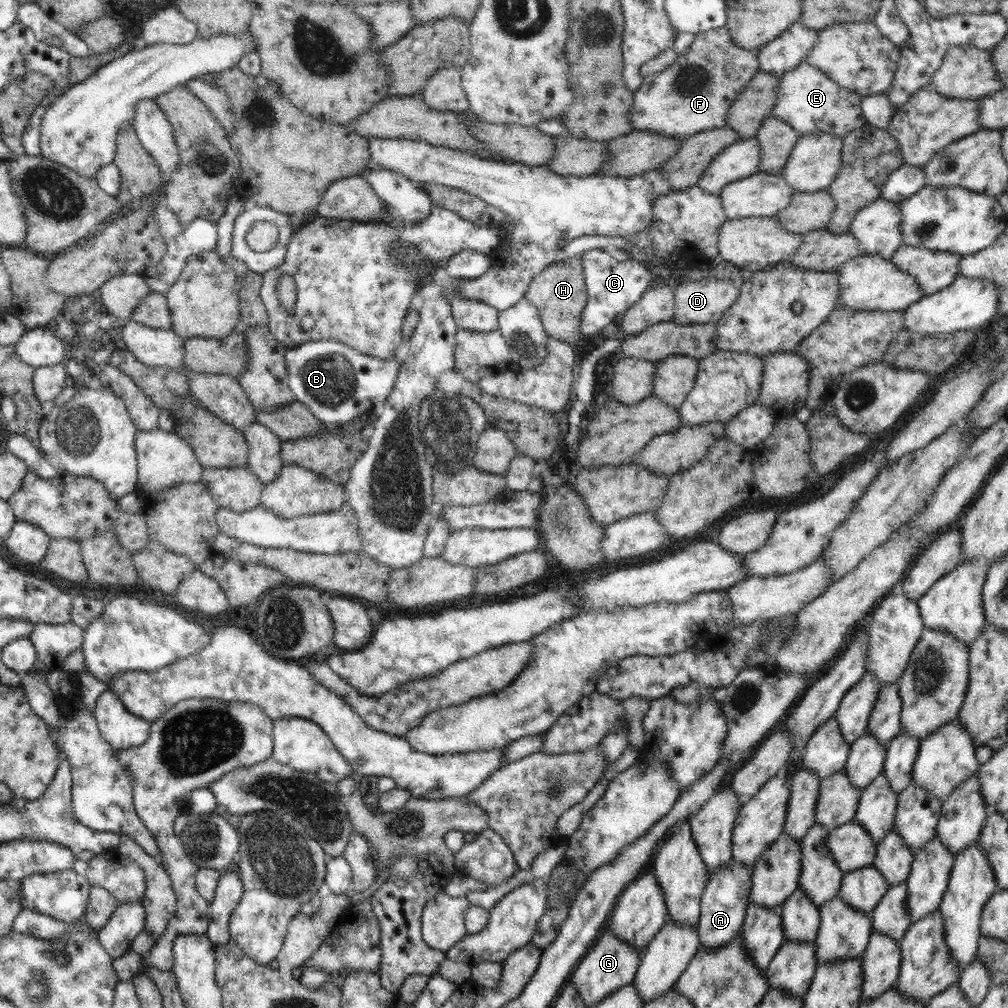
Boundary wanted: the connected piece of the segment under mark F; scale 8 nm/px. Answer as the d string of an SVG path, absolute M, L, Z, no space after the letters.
M728 27L699 32L686 54L677 55L676 60L659 73L643 77L640 88L633 93L633 130L654 131L682 140L703 130L723 127L727 124L727 114L732 103L760 70L758 50L736 46L731 41Z

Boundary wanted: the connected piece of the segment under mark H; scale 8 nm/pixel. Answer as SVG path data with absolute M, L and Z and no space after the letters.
M572 257L548 265L539 275L528 284L525 299L535 306L540 321L549 337L565 341L580 339L580 317L586 306L588 295L583 277L581 257Z

